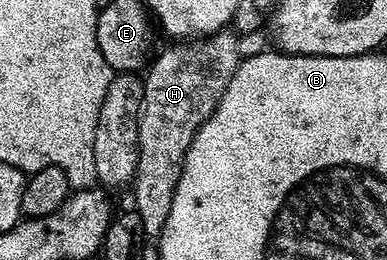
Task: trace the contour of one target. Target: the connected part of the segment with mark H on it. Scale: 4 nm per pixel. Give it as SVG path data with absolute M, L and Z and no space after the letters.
M221 30L195 42L176 42L147 65L138 118L140 153L136 179L130 185L130 193L136 199L134 211L142 218L145 237L159 237L166 226L186 150L190 150L190 142L194 142L194 134L198 134L206 118L214 114L226 86L230 86L230 78L234 78L234 70L238 70L241 56L237 37L232 30Z

